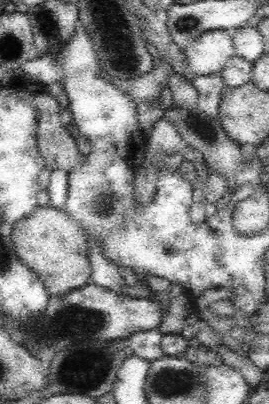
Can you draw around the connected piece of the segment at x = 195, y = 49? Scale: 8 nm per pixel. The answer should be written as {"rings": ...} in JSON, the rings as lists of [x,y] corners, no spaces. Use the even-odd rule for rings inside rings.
{"rings":[[[213,30],[202,33],[190,43],[185,60],[195,76],[213,75],[220,73],[235,54],[232,32]]]}

